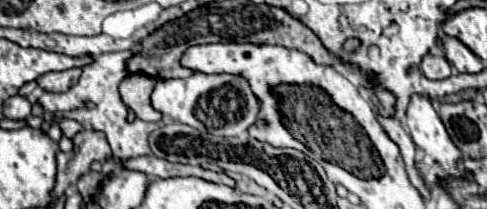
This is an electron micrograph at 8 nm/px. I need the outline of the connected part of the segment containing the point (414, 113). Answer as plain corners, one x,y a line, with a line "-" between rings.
413,94
411,96
411,102
409,102
409,108
407,108
407,128
409,128
409,134
413,138
413,142
425,150
425,158
417,164
425,184
429,190
433,188
439,188
439,182
441,180
447,180
449,176
465,176
465,172
461,172
457,168
457,160
461,158
461,152
459,148
451,142
439,114
435,112
433,104
429,98
421,96
421,94

